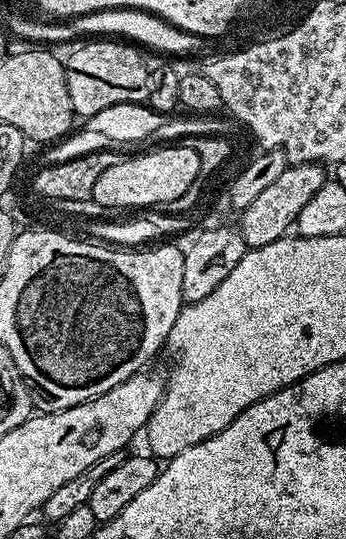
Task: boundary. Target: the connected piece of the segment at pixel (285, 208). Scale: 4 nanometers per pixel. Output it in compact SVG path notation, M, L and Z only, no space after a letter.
M317 163L290 164L285 173L281 173L281 177L273 181L273 185L268 185L253 200L253 205L241 212L241 230L248 248L273 245L273 241L284 238L290 232L287 231L290 227L292 230L306 202L327 182L324 171L326 170Z

